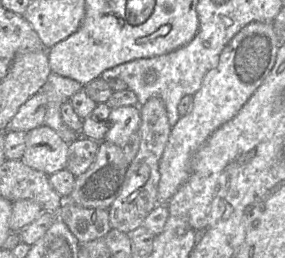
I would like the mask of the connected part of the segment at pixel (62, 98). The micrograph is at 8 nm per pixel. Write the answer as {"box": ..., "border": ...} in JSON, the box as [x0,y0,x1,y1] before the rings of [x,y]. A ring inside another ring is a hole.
{"box":[38,72,83,144],"border":[[[51,72],[46,83],[38,92],[45,94],[47,98],[47,111],[44,125],[52,128],[68,144],[79,138],[81,133],[76,133],[62,120],[61,107],[70,101],[71,97],[83,89],[79,82]]]}

